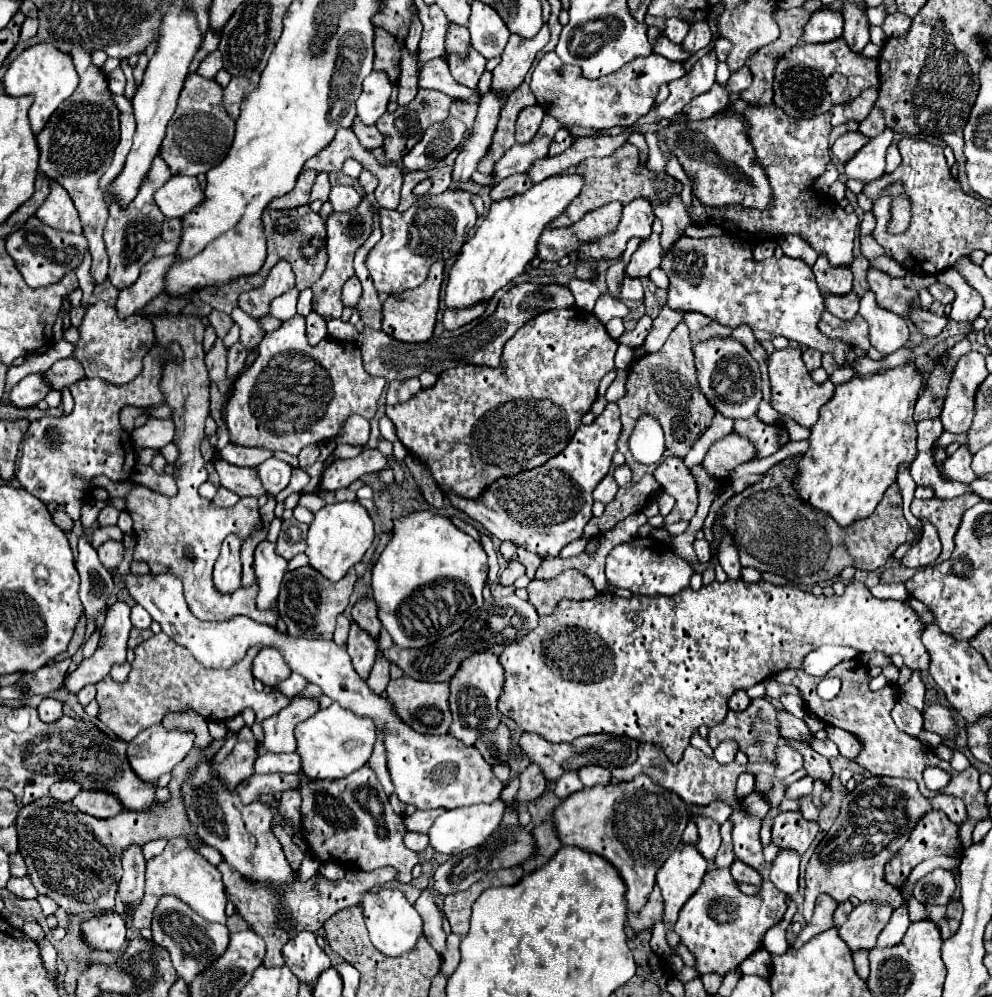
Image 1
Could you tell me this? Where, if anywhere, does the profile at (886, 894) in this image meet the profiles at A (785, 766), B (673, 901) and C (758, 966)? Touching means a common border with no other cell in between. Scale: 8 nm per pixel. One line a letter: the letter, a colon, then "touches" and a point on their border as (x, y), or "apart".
A: apart
B: apart
C: apart

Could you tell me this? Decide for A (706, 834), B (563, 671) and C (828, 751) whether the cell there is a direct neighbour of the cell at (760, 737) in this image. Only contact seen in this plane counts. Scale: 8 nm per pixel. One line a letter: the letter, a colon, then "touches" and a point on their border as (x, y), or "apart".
A: apart
B: touches (721, 721)
C: apart

